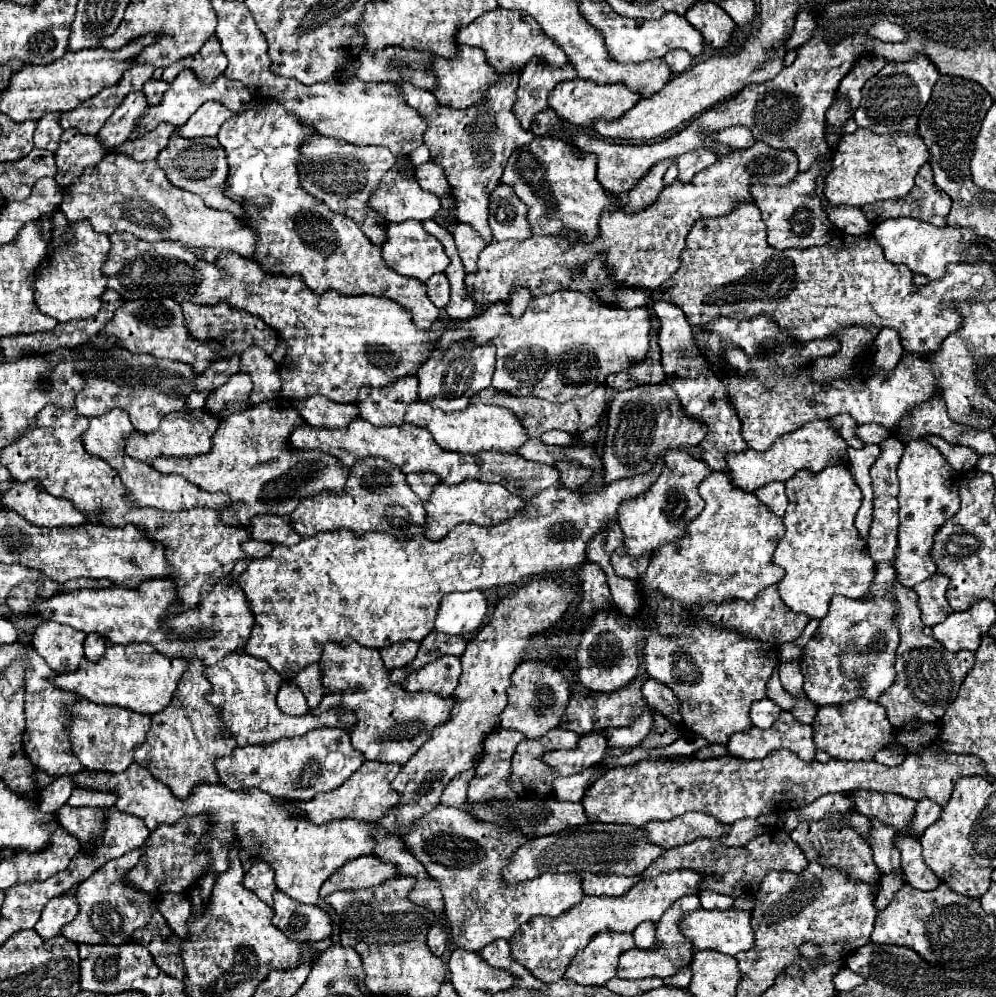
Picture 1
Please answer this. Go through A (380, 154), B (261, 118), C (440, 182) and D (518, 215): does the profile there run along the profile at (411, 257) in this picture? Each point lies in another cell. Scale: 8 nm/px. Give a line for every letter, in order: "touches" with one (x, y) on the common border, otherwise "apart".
A: touches (386, 234)
B: touches (396, 271)
C: apart
D: apart

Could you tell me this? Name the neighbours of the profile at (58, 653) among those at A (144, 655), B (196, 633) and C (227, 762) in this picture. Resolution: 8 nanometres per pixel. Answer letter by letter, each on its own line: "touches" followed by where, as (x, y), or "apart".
A: touches (73, 670)
B: touches (66, 624)
C: apart

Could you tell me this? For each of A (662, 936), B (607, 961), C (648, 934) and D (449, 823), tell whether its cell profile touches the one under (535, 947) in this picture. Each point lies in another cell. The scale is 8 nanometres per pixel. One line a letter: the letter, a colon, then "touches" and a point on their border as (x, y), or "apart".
A: touches (675, 903)
B: touches (588, 943)
C: touches (643, 922)
D: touches (546, 916)

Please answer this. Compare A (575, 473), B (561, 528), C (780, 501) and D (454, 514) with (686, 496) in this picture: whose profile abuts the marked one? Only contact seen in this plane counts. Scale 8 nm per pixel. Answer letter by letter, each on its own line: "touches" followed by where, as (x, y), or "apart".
A: apart
B: touches (640, 494)
C: apart
D: apart

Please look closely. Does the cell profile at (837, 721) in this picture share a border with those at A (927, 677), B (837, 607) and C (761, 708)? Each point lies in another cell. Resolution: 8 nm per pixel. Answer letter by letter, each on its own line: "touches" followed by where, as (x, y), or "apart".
A: touches (886, 714)
B: touches (848, 701)
C: apart

